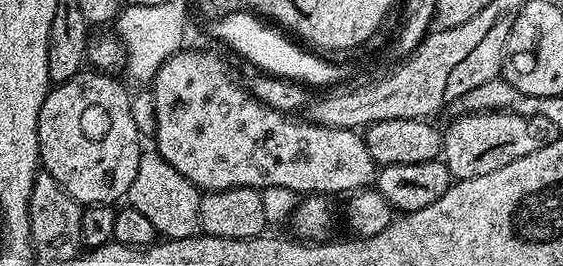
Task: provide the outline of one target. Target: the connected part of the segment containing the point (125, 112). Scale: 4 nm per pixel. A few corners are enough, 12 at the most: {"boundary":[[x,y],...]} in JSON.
{"boundary":[[114,76],[60,81],[42,168],[80,206],[122,202],[139,125]]}

